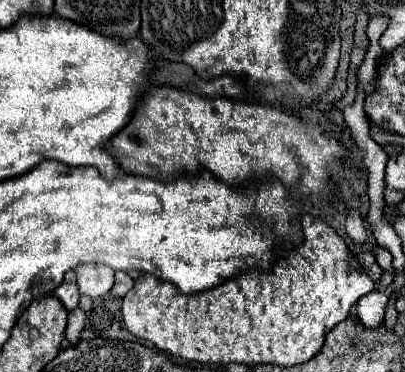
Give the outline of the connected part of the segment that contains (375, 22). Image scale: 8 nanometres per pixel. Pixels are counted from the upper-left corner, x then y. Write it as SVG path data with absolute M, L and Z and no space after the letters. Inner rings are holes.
M372 17L372 21L370 21L370 25L368 25L368 39L370 39L370 43L378 43L380 41L380 35L382 35L382 31L386 29L386 25L388 25L388 21L386 21L386 17Z

